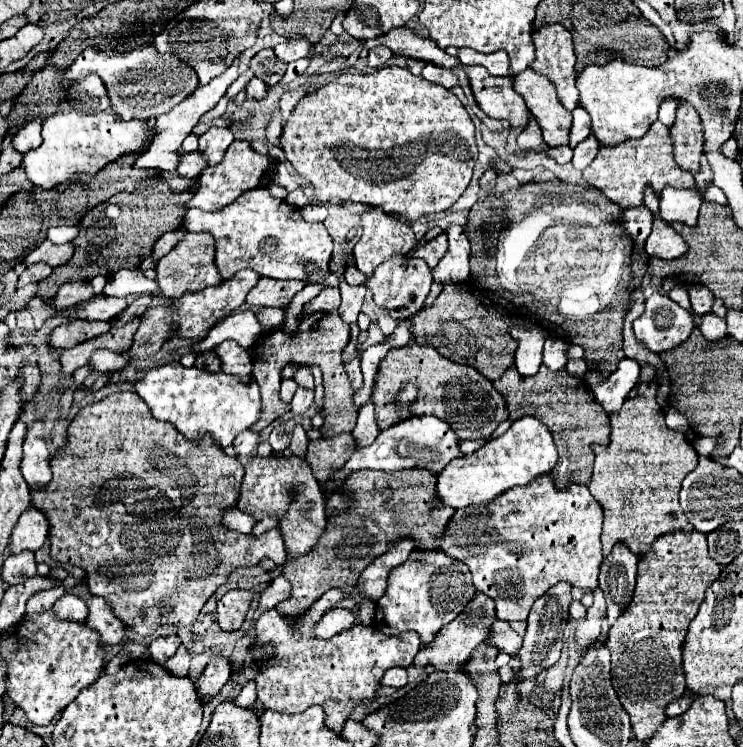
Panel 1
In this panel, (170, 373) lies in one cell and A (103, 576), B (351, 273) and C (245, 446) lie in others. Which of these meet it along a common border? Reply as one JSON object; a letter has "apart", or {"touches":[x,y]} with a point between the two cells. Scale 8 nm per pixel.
{"A":{"touches":[174,424]},"B":"apart","C":{"touches":[239,433]}}

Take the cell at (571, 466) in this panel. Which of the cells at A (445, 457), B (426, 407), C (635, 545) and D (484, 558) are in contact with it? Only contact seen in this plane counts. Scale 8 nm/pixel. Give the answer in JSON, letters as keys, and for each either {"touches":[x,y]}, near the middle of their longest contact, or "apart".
{"A":"apart","B":{"touches":[502,397]},"C":{"touches":[596,448]},"D":{"touches":[565,487]}}

